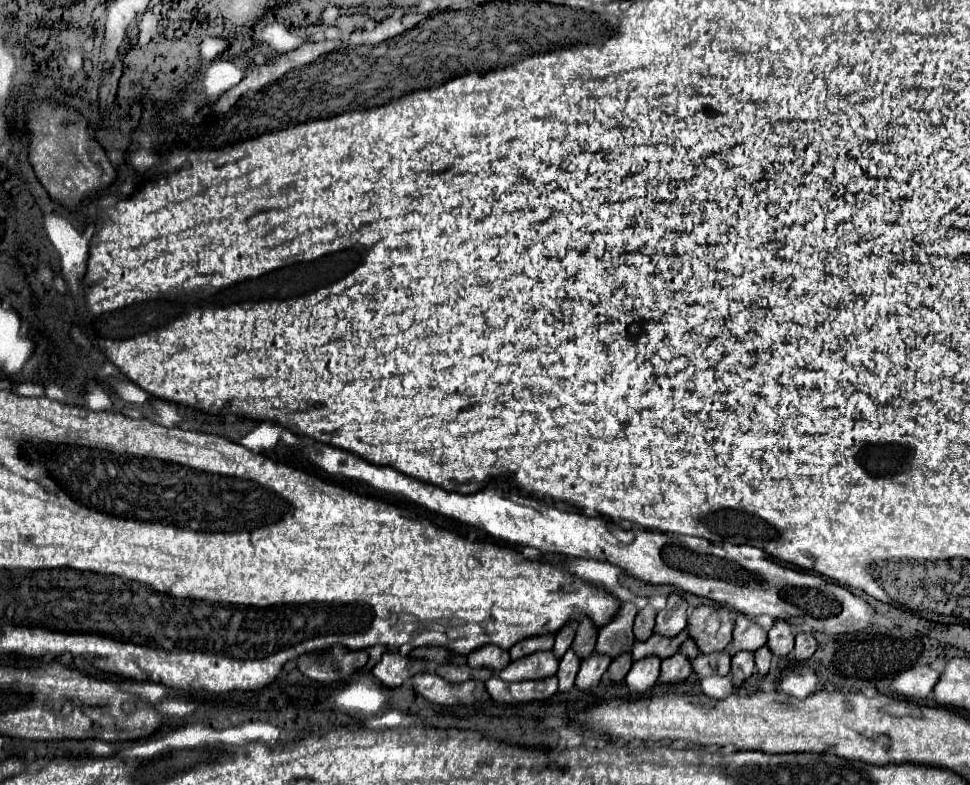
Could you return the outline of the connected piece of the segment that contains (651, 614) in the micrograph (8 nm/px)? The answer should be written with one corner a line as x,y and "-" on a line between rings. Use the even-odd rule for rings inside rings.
645,606
643,610
637,612
635,624
633,624
635,638
639,642
645,642
653,634
653,626
655,626
655,610
651,606

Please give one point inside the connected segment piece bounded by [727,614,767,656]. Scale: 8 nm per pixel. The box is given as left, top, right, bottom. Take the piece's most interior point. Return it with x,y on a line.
747,636

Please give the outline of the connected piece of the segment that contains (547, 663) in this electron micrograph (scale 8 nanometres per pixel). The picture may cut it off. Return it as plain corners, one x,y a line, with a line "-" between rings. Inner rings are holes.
535,652
521,660
509,662
509,666
501,670
499,678
503,678
505,682
543,680
543,678
555,676
557,666
559,666
559,660
553,656
553,652

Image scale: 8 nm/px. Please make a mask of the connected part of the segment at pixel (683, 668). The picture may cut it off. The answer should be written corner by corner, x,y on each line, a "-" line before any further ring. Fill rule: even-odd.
677,652
671,658
665,658
661,662
661,674
659,674
659,682
661,684
677,684
677,682
685,682
691,674
691,664
689,660

